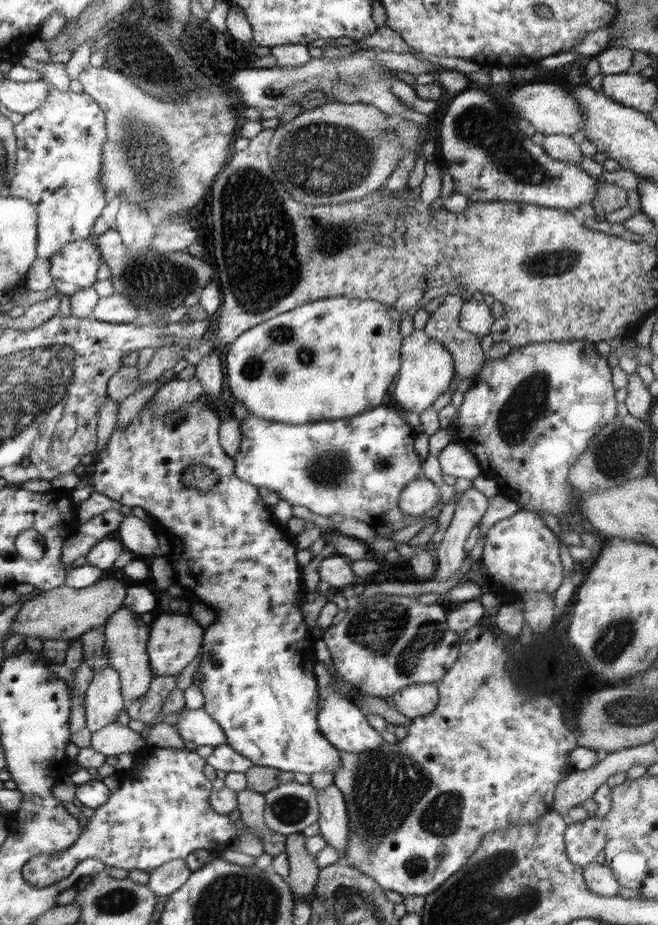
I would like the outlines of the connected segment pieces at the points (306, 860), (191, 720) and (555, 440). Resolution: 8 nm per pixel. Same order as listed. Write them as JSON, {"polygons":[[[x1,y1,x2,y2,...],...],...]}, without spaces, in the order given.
{"polygons":[[[302,833,287,835,285,851,288,853,290,872,285,878,296,899,306,900,316,884,321,868,316,858,306,850,306,837]],[[203,709,183,710,177,716,175,730,184,740,190,740,197,746,217,747,226,743,224,731]],[[556,341,529,344,523,347,513,348,503,358,490,358,486,361,480,372,475,376,472,386,464,393,464,400,461,406,458,408,458,422,456,422,456,430,458,437,454,438,454,443,460,443,461,446,467,448,469,452,472,452,480,463,482,468,482,476,496,481,499,487,502,489,500,492,516,501,520,508,525,508,526,511,538,512,542,516,543,512,549,512,558,517,560,522,563,520,570,520,572,512,576,514,575,506,572,504,572,489,574,486,568,482,568,471,570,467,574,465,576,461,588,447,590,439,602,426,612,423,618,412,616,412,617,404,616,398,614,398,614,386,612,385,612,369,610,363,607,362,598,351,593,343,586,341]]]}

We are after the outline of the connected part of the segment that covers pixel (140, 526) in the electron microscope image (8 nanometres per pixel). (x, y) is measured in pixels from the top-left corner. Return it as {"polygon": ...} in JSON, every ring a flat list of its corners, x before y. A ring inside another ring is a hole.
{"polygon":[[124,515,115,537,135,557,143,557,156,551,158,547,158,533,145,520,136,515]]}

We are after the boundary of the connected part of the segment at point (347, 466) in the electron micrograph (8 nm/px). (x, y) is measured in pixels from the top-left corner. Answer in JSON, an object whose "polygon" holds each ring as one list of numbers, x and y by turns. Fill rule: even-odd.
{"polygon":[[380,405,368,412,363,412,358,414,358,416,348,417,348,420,326,420,326,422,314,422,314,424,297,424,296,426,290,426,290,424,278,424,278,422,270,422,270,420,262,420,262,418,249,413,242,421,240,421,240,432,242,432,242,439,240,440,240,449,238,455,234,457,234,470,236,476,240,477,240,480,251,484,252,486,258,488,267,488,268,490,275,492,282,500,290,503,291,506,306,506,310,512,314,514,319,514,319,516,334,516,335,514,342,514,346,516,346,519,356,518,360,522,366,522,372,528,378,528,386,524,394,523,404,523,413,524,414,522,425,521,426,524,431,524,433,522,438,522,437,514,439,509,444,507,441,504,437,507,437,510,429,515,423,516,410,516,406,512,400,510,398,506,398,499,400,499,400,493,402,489,418,477,424,475,424,470,422,469,422,463,419,461,418,455,414,450,414,442,416,440,417,431,408,424,408,421,401,418,392,407,387,407,386,405]]}

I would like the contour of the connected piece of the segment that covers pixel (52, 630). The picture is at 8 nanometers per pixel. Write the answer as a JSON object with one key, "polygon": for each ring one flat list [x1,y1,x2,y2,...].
{"polygon":[[103,579,84,588,62,587,42,591,21,605,12,620,12,634,22,634,24,642,41,643,47,639,76,640,85,632,102,626,126,600,128,579]]}

